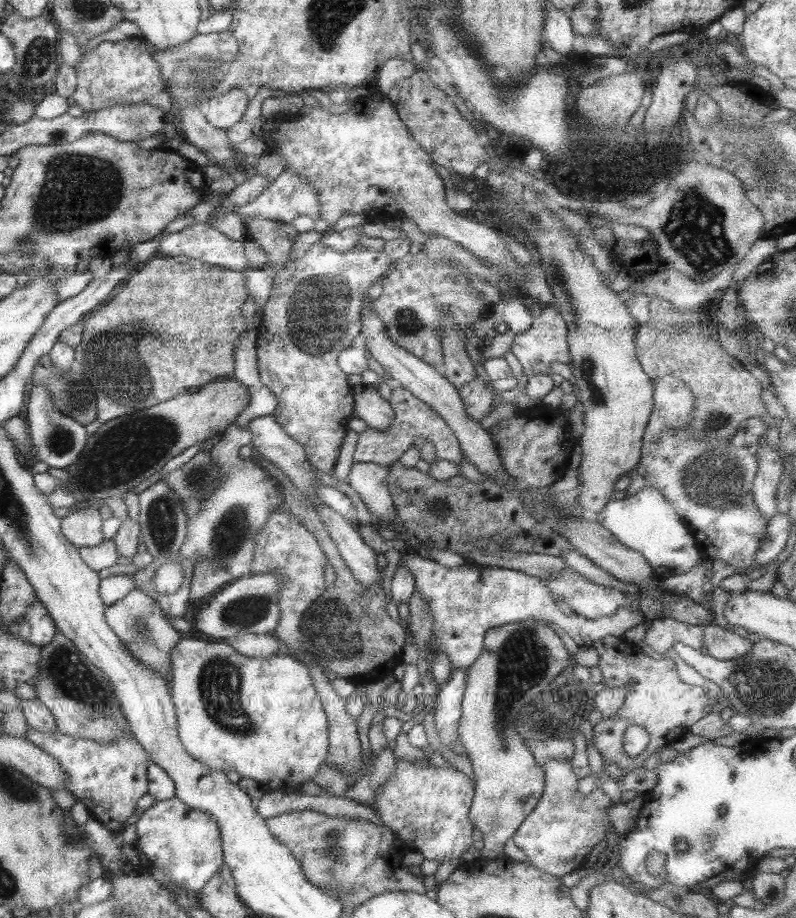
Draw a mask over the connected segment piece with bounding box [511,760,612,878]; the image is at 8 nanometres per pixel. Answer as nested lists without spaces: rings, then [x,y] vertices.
[[[547,760],[541,767],[544,773],[543,792],[539,797],[531,812],[521,821],[517,830],[513,832],[511,840],[515,846],[527,857],[526,862],[533,868],[537,868],[545,874],[562,877],[574,869],[582,868],[586,858],[591,852],[594,844],[605,840],[607,830],[610,828],[610,820],[605,815],[605,810],[611,806],[609,797],[601,791],[601,788],[595,788],[595,794],[581,796],[577,793],[577,778],[573,774],[568,762],[558,762],[557,760]]]

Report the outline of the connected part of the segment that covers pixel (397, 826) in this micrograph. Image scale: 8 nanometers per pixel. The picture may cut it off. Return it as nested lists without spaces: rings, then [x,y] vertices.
[[[394,760],[394,768],[385,779],[385,783],[377,789],[375,789],[375,799],[373,799],[373,803],[371,803],[371,812],[381,820],[381,823],[385,825],[387,828],[390,828],[394,833],[395,838],[403,845],[410,847],[418,854],[421,854],[424,859],[434,860],[435,862],[442,863],[446,860],[451,860],[451,858],[460,858],[461,854],[465,852],[472,845],[473,840],[471,839],[471,833],[473,832],[473,825],[467,816],[468,808],[470,802],[472,800],[472,796],[474,793],[474,782],[471,781],[465,774],[461,772],[457,772],[456,770],[452,770],[451,768],[435,768],[430,763],[427,764],[418,764],[418,762],[404,762],[404,760]]]

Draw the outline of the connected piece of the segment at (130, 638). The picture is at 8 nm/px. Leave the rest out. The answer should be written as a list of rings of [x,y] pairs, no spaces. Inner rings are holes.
[[[133,589],[127,596],[117,600],[111,606],[105,606],[103,612],[105,622],[113,633],[127,646],[130,654],[146,668],[153,669],[159,675],[165,676],[170,665],[169,654],[180,639],[179,632],[175,631],[166,616],[151,596],[141,590]]]

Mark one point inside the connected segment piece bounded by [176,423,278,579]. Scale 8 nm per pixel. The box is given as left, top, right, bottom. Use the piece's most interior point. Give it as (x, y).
(223, 532)

